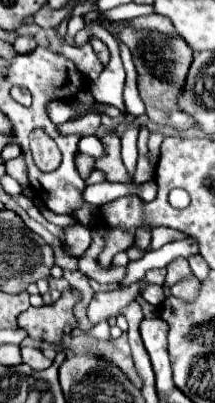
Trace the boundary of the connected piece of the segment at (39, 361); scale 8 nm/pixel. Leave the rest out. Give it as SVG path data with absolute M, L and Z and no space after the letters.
M23 347L21 357L23 357L23 363L27 363L35 371L47 369L51 365L51 361L47 357L43 357L43 353L39 349L33 349L33 347Z

